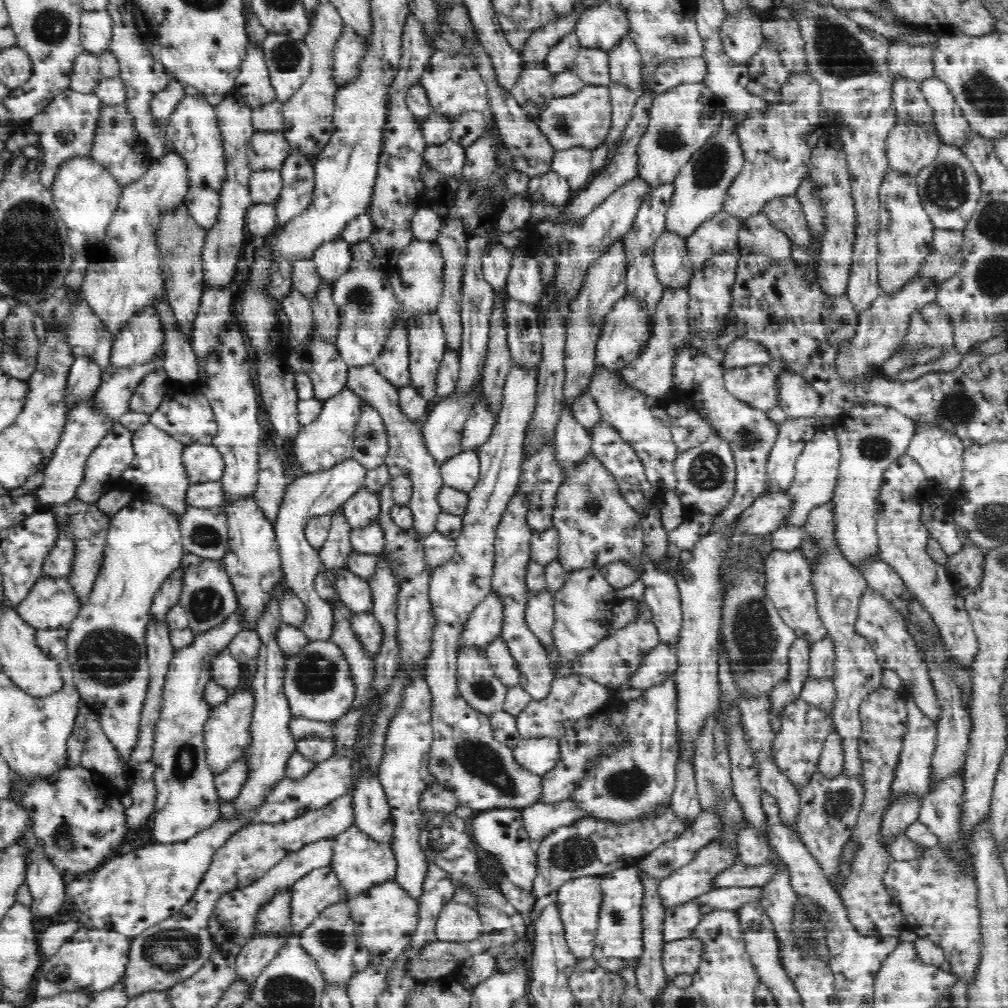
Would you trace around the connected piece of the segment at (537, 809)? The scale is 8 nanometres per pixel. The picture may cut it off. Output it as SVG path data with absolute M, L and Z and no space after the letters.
M572 798L561 801L560 804L546 805L536 803L533 806L521 810L523 823L531 844L537 845L548 834L552 834L556 828L566 824L572 824L584 812L576 808Z

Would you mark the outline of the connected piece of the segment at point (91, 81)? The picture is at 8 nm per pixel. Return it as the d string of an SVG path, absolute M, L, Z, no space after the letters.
M85 51L75 60L69 89L79 93L92 93L103 78L98 55Z

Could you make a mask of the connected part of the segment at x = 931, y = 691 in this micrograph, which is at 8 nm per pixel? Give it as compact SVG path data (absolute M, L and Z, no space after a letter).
M870 588L866 589L859 603L858 620L855 624L856 634L868 640L882 669L896 672L903 682L904 690L911 693L918 708L936 723L942 712L940 702L936 699L936 690L932 685L927 664L907 626L903 616L898 611L894 611L882 595L874 593Z

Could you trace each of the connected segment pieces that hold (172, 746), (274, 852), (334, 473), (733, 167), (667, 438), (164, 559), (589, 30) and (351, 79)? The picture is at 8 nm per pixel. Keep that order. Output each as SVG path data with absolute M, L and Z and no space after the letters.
M237 610L220 627L196 634L188 646L174 650L171 668L164 680L164 699L160 704L152 756L156 763L153 780L157 790L152 832L160 844L187 842L220 820L215 774L207 765L204 744L204 726L212 710L204 698L204 690L211 679L212 662L241 630L243 624Z
M350 788L350 790L341 796L336 801L333 801L330 805L324 806L316 811L307 812L302 816L298 816L298 818L294 820L286 820L284 823L280 824L268 824L268 823L258 823L258 824L247 824L242 828L239 828L217 851L215 851L211 865L209 866L206 874L202 876L202 882L198 884L198 888L196 888L196 892L192 896L192 900L188 902L188 904L184 905L182 910L178 915L170 916L167 920L164 920L162 923L158 924L156 927L150 928L148 931L145 931L143 934L136 936L136 939L131 939L131 948L129 953L129 962L126 966L126 970L123 976L123 990L125 994L128 995L128 1000L134 1000L138 996L144 996L144 992L163 992L170 991L170 988L174 987L176 984L182 982L182 980L186 980L190 978L190 976L195 975L196 972L200 970L204 966L204 963L210 958L213 950L212 948L216 946L215 942L211 938L211 934L209 931L208 920L210 920L211 914L214 912L216 901L227 892L232 892L236 889L243 889L247 887L250 883L259 881L267 872L270 870L275 864L278 864L280 860L284 857L287 857L290 853L296 852L300 850L304 845L310 844L310 842L316 842L318 840L322 840L322 838L331 838L335 837L337 834L348 830L352 825L354 825L354 806L353 806L353 796L354 788Z
M356 459L340 461L330 470L303 474L286 488L282 504L278 508L275 523L275 538L279 547L282 573L286 585L304 603L306 618L301 624L302 632L308 640L330 640L333 627L333 609L315 590L316 576L327 572L319 558L319 550L314 549L305 539L305 529L312 518L331 513L364 487L367 470Z
M724 108L721 128L708 138L700 151L690 156L690 160L680 168L680 173L676 176L674 196L665 214L666 230L677 232L682 238L687 239L704 220L723 210L726 194L745 161L736 130L728 109Z
M594 368L589 387L591 397L597 402L601 420L611 424L621 437L627 441L637 457L644 465L648 482L660 493L664 490L675 490L676 473L674 473L674 460L678 456L678 447L671 437L671 416L662 407L661 400L646 396L625 386L619 376L618 370L598 370Z
M141 496L121 508L111 518L104 559L89 595L90 600L82 606L67 628L67 660L81 700L99 717L104 733L120 753L124 764L129 761L129 754L137 741L141 708L151 677L146 654L150 608L168 576L181 568L184 555L187 555L181 541L179 518L171 508Z
M608 1L584 9L573 31L582 47L596 48L608 53L620 41L629 38L630 23L626 13Z
M344 26L343 36L335 45L333 80L336 86L354 83L361 74L361 63L365 58L364 44L366 39L356 35L349 26Z

